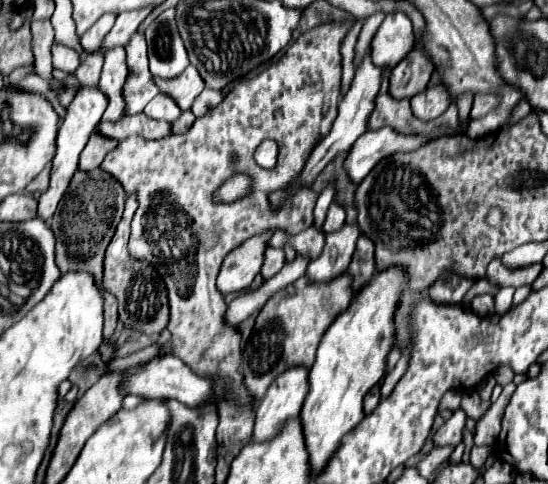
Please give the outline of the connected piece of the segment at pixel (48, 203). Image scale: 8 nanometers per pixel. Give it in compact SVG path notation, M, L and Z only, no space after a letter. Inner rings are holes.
M81 87L79 93L75 95L75 99L71 101L71 105L67 109L67 115L63 119L63 125L61 125L61 129L57 133L57 153L53 157L51 183L49 183L49 189L39 199L39 217L43 221L47 221L47 219L53 217L53 213L57 209L57 203L61 201L61 197L63 197L63 193L65 193L71 177L73 177L73 173L77 171L79 155L85 149L85 145L87 145L93 129L97 127L97 123L99 123L103 111L105 111L105 107L107 107L107 101L105 101L105 95L101 93L99 87Z

